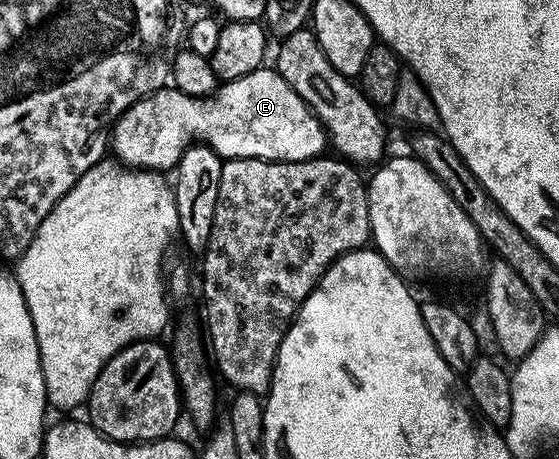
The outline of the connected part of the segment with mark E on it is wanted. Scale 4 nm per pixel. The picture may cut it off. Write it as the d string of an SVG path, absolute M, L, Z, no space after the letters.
M276 69L252 70L247 76L218 85L205 98L187 96L176 88L162 88L141 98L120 115L111 131L110 145L114 157L130 169L169 172L177 165L183 152L194 144L210 146L222 160L231 158L262 158L268 162L302 162L324 155L327 135L324 126L302 98L283 80Z

